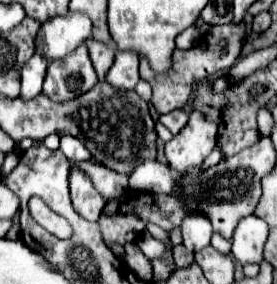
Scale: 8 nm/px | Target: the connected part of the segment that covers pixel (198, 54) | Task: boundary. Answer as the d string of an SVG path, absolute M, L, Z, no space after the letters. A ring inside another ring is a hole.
M229 23L229 25L215 25L207 35L203 35L203 41L195 47L181 51L175 49L173 53L173 67L167 73L153 73L149 67L149 61L141 61L141 79L147 81L153 87L153 107L157 113L169 113L175 109L183 109L187 101L191 99L191 85L195 79L215 79L219 73L227 73L231 65L237 61L245 37L245 23Z

